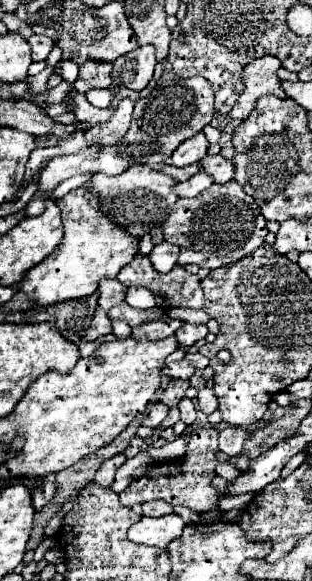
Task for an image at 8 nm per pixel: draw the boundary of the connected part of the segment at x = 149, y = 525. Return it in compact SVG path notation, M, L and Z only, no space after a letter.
M170 513L166 517L142 517L138 523L134 523L128 531L128 539L132 543L142 543L150 547L166 549L166 545L182 535L184 521L180 515Z

